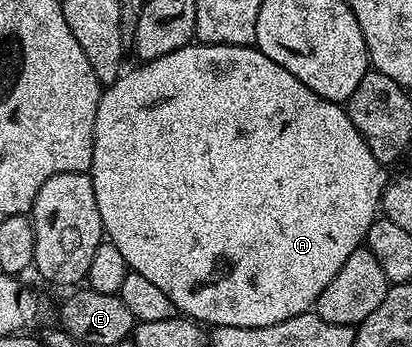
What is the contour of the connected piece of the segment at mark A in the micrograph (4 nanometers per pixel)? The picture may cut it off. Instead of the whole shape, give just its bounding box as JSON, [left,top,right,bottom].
[91,43,387,329]

